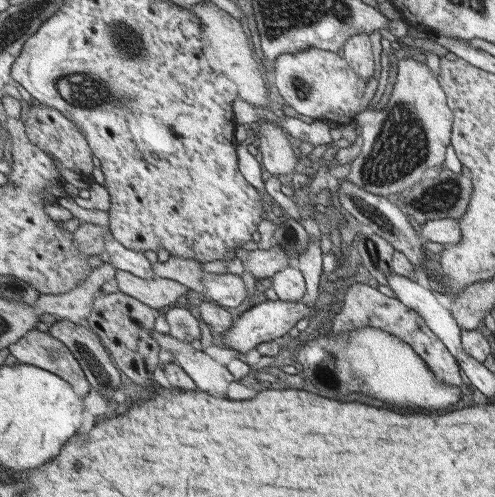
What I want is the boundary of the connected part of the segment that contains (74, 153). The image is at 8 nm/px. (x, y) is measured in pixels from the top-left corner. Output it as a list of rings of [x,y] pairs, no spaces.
[[[39,103],[39,106],[29,107],[27,116],[28,118],[25,118],[24,129],[28,138],[45,150],[55,162],[59,162],[59,164],[62,164],[78,175],[83,174],[85,176],[85,174],[91,174],[95,170],[95,164],[93,164],[94,152],[87,137],[60,110],[50,108],[48,104]]]

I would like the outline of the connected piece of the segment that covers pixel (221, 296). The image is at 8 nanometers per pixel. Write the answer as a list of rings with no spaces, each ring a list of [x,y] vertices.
[[[203,271],[203,284],[207,288],[206,297],[210,297],[221,306],[241,306],[249,296],[241,277],[235,274],[214,274]]]

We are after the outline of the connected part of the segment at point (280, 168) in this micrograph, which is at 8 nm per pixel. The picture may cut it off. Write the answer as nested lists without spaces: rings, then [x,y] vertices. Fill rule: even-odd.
[[[261,119],[256,125],[255,131],[260,139],[257,150],[262,154],[261,162],[264,168],[271,175],[293,173],[297,168],[297,156],[293,150],[295,146],[291,142],[287,142],[291,139],[287,130],[273,121]]]

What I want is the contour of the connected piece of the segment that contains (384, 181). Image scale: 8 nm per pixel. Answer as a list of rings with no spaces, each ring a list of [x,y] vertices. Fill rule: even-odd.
[[[405,58],[397,60],[395,84],[384,108],[372,110],[368,106],[357,114],[355,124],[362,140],[361,148],[350,163],[345,180],[373,195],[387,196],[410,189],[441,167],[449,144],[451,112],[445,92],[441,91],[427,66]]]

